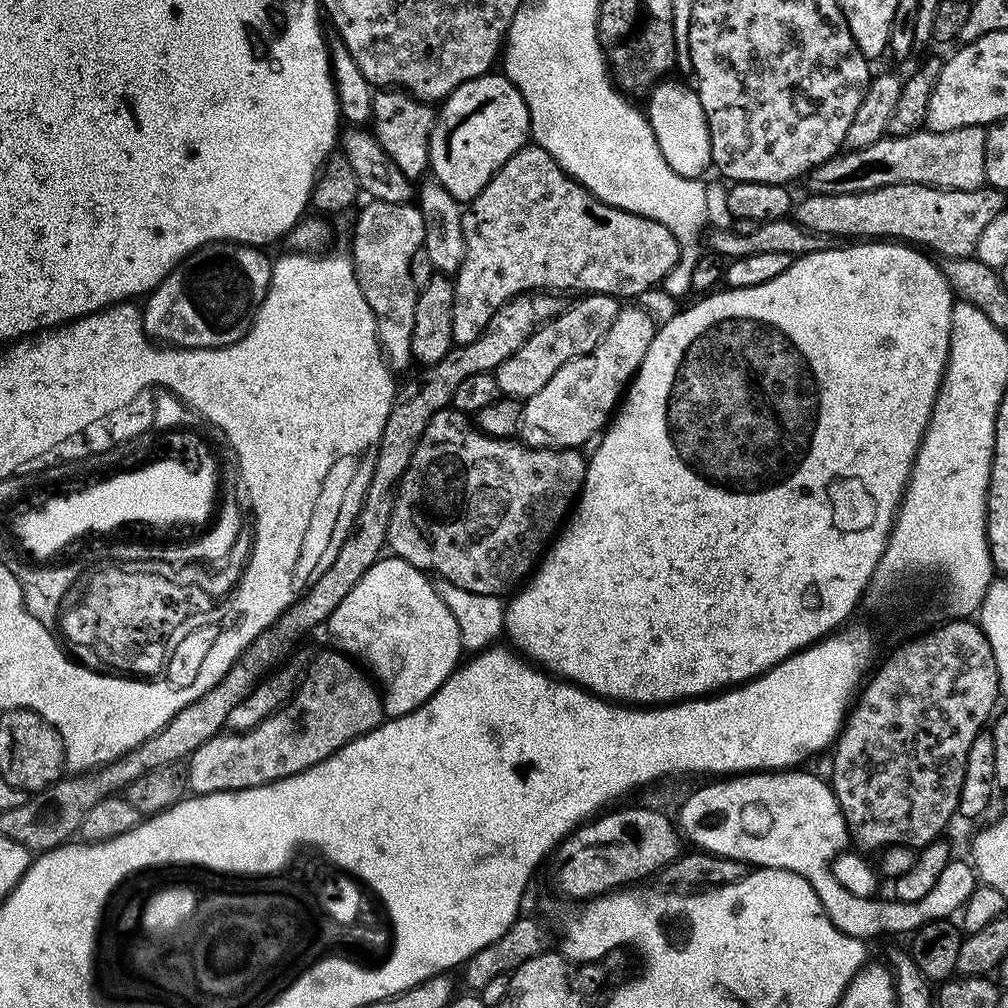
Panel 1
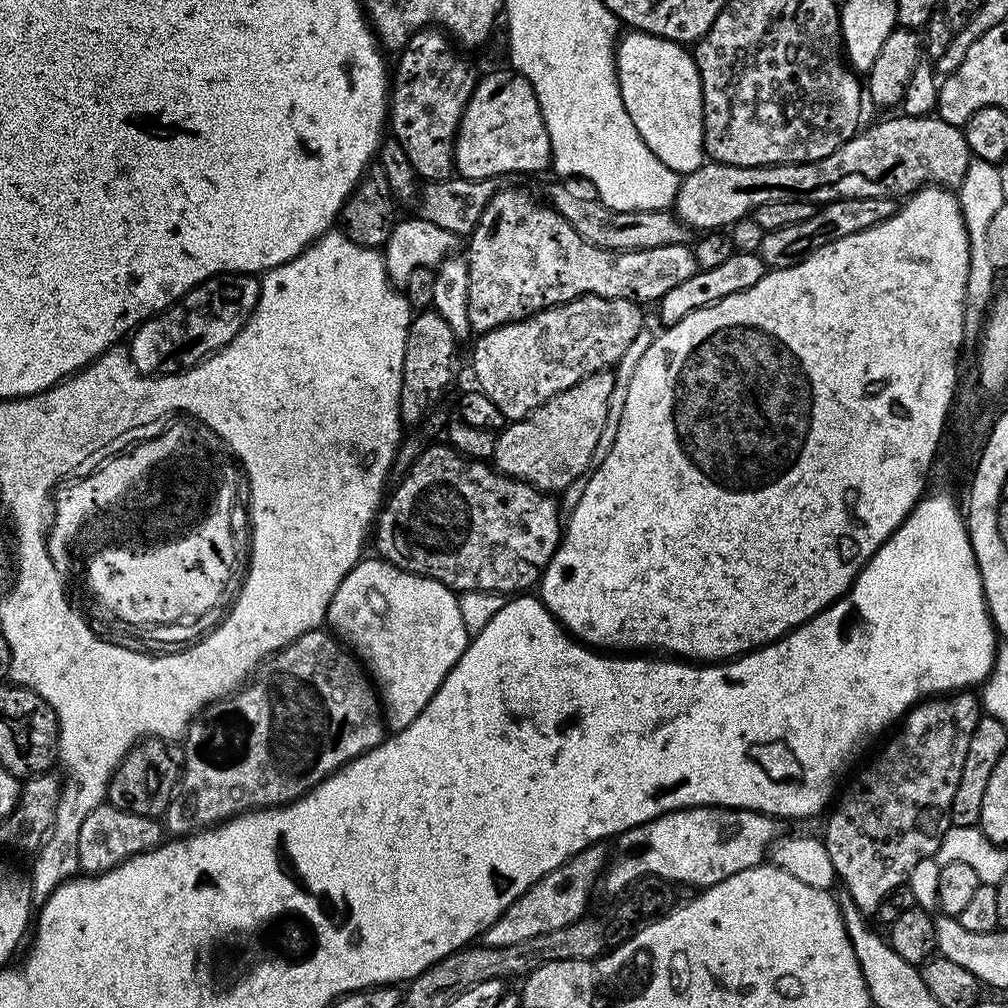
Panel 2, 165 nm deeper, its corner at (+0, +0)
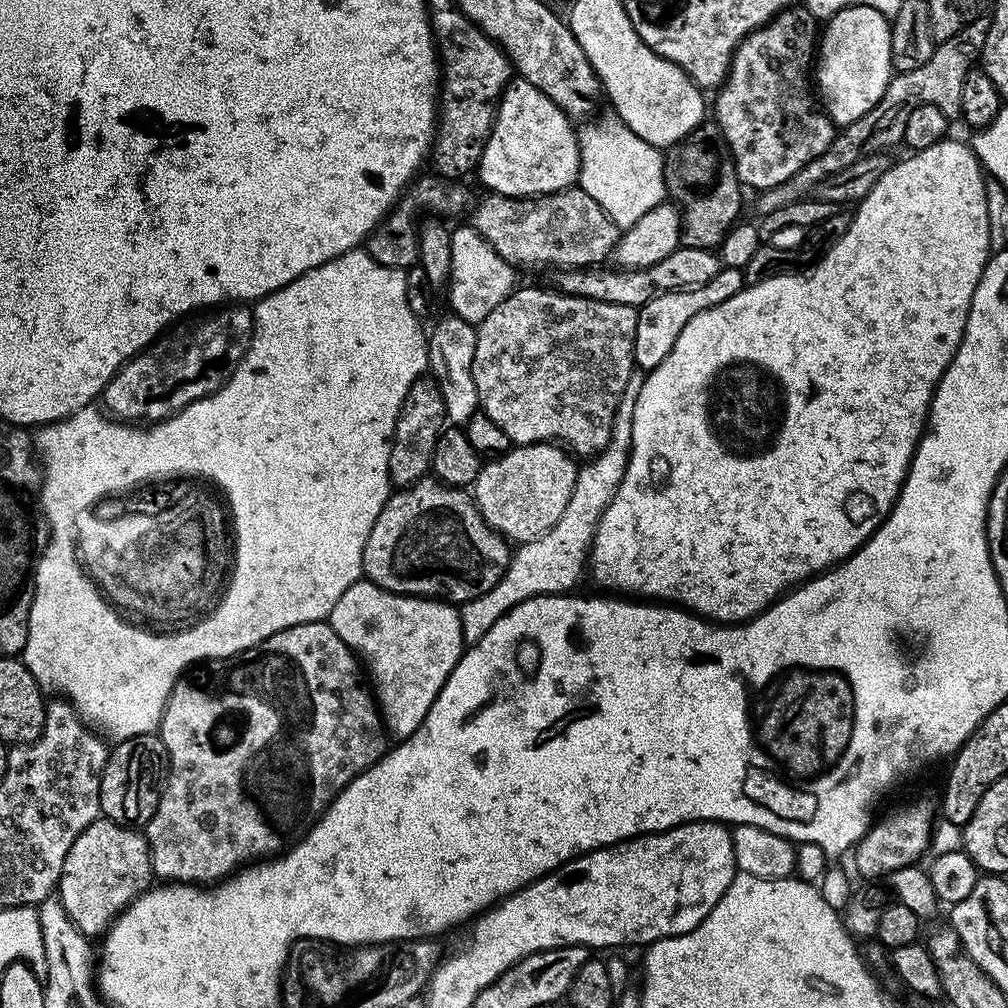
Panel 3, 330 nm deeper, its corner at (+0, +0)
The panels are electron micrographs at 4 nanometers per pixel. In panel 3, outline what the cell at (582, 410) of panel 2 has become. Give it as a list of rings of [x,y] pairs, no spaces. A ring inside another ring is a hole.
[[[559,443],[518,444],[506,454],[489,459],[470,491],[476,509],[495,532],[517,545],[529,544],[562,518],[570,494],[574,494],[577,471],[573,453]]]

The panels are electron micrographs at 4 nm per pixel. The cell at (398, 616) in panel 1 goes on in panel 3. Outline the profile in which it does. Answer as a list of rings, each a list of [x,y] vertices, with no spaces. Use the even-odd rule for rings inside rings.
[[[366,578],[357,580],[338,602],[334,602],[334,610],[326,617],[327,623],[346,642],[346,646],[357,653],[370,677],[374,689],[374,699],[379,707],[384,727],[393,737],[413,736],[424,724],[430,706],[434,706],[434,698],[442,690],[446,678],[454,670],[466,645],[459,611],[453,605],[442,600],[429,600],[422,596],[403,596],[385,588],[371,584]]]

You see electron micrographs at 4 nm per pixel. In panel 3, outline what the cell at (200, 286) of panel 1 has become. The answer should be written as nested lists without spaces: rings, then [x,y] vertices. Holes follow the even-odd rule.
[[[220,306],[169,327],[119,368],[116,377],[105,386],[102,401],[107,415],[121,422],[166,420],[190,406],[190,402],[214,395],[247,354],[253,323],[251,307]]]

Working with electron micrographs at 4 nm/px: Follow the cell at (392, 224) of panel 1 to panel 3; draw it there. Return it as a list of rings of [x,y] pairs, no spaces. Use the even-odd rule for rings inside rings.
[[[452,228],[452,273],[448,279],[446,295],[455,315],[479,325],[486,314],[498,306],[498,302],[512,295],[518,284],[516,272],[517,269],[505,262],[494,250],[494,246],[490,246],[490,242],[486,242],[486,238],[482,238],[482,234],[478,234],[475,228]]]

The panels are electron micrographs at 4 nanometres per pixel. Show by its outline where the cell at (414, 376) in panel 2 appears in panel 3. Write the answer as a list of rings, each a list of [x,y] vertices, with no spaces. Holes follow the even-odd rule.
[[[435,379],[416,380],[402,402],[402,410],[398,414],[398,422],[392,435],[388,479],[397,489],[408,488],[429,475],[434,446],[446,427],[447,419],[446,402],[442,402],[442,390]]]

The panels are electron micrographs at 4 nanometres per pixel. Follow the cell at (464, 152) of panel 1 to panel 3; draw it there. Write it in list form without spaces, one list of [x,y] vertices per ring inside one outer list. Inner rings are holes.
[[[519,78],[513,79],[500,94],[500,102],[496,106],[496,121],[490,138],[486,142],[486,150],[482,150],[478,177],[480,176],[481,182],[488,187],[487,191],[498,196],[545,196],[551,192],[560,192],[564,188],[573,187],[580,179],[580,141],[577,129],[575,127],[572,129],[572,124],[573,121],[567,114],[554,101],[546,98],[546,94],[542,94],[542,90],[538,90],[538,86],[530,86],[530,82]]]

